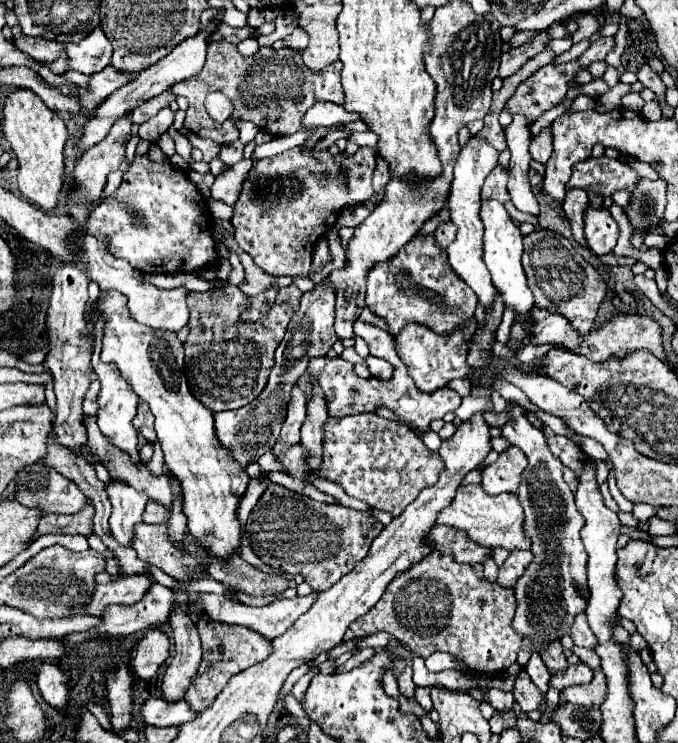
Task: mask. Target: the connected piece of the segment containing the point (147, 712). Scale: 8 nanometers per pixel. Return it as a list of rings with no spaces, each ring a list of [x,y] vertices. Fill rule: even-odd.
[[[156,697],[142,703],[140,715],[142,715],[142,721],[146,725],[154,725],[154,727],[182,725],[182,723],[196,717],[190,711],[186,701],[182,701],[182,703],[166,703],[164,699],[156,699]]]

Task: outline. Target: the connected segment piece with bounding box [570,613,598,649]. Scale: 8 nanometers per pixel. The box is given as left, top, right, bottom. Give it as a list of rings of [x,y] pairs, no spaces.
[[[584,613],[574,619],[574,625],[572,625],[572,629],[570,629],[570,637],[572,637],[572,641],[574,641],[578,647],[586,647],[586,649],[594,649],[596,643],[598,643],[598,641],[594,639],[594,633],[592,633],[590,627],[588,627],[588,621],[586,621],[586,615],[584,615]]]

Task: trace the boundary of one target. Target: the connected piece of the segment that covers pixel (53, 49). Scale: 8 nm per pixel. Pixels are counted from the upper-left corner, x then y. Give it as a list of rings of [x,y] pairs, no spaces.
[[[6,11],[6,23],[12,27],[12,35],[14,35],[14,45],[24,51],[26,55],[30,55],[32,59],[40,61],[40,63],[54,63],[58,59],[58,55],[66,55],[66,45],[58,43],[58,41],[46,41],[42,37],[28,37],[20,31],[20,23],[14,15],[14,11]]]

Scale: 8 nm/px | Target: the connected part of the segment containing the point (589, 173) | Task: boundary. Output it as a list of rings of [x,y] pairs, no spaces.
[[[590,157],[586,163],[578,163],[572,171],[572,177],[566,185],[570,189],[584,189],[586,193],[596,193],[602,197],[610,197],[614,191],[626,189],[634,191],[640,183],[640,175],[626,163],[608,157]]]

